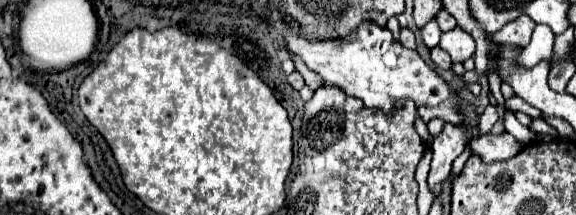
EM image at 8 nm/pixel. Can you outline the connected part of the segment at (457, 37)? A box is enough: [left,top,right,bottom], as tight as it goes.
[439,28,475,62]

